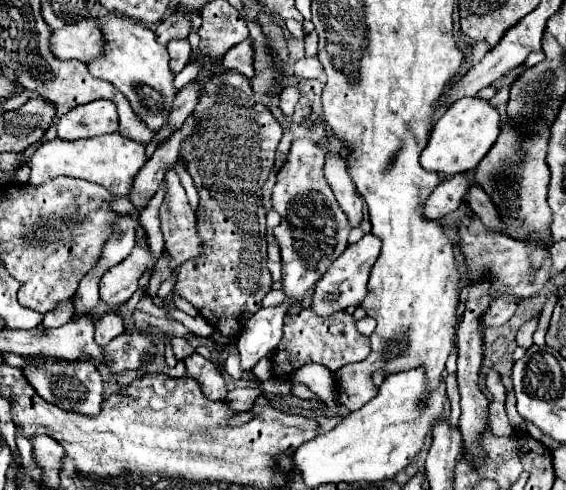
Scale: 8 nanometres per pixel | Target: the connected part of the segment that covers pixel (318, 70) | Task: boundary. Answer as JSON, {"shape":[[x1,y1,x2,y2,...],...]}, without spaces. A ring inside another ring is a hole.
{"shape":[[303,57,293,63,291,73,299,79,317,79,323,73,323,67,317,57]]}

